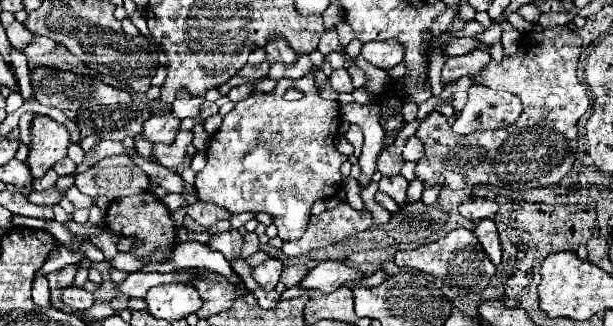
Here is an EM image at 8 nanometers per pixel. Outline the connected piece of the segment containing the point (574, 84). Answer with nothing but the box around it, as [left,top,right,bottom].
[415,25,589,191]

